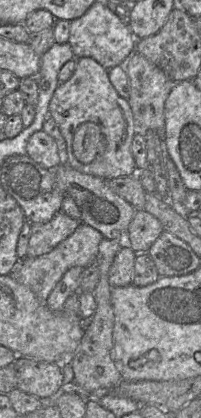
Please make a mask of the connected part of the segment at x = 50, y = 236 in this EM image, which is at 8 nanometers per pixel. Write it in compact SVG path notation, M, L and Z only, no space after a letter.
M62 211L46 223L31 224L27 257L35 258L51 252L60 242L68 238L79 224L80 221Z

